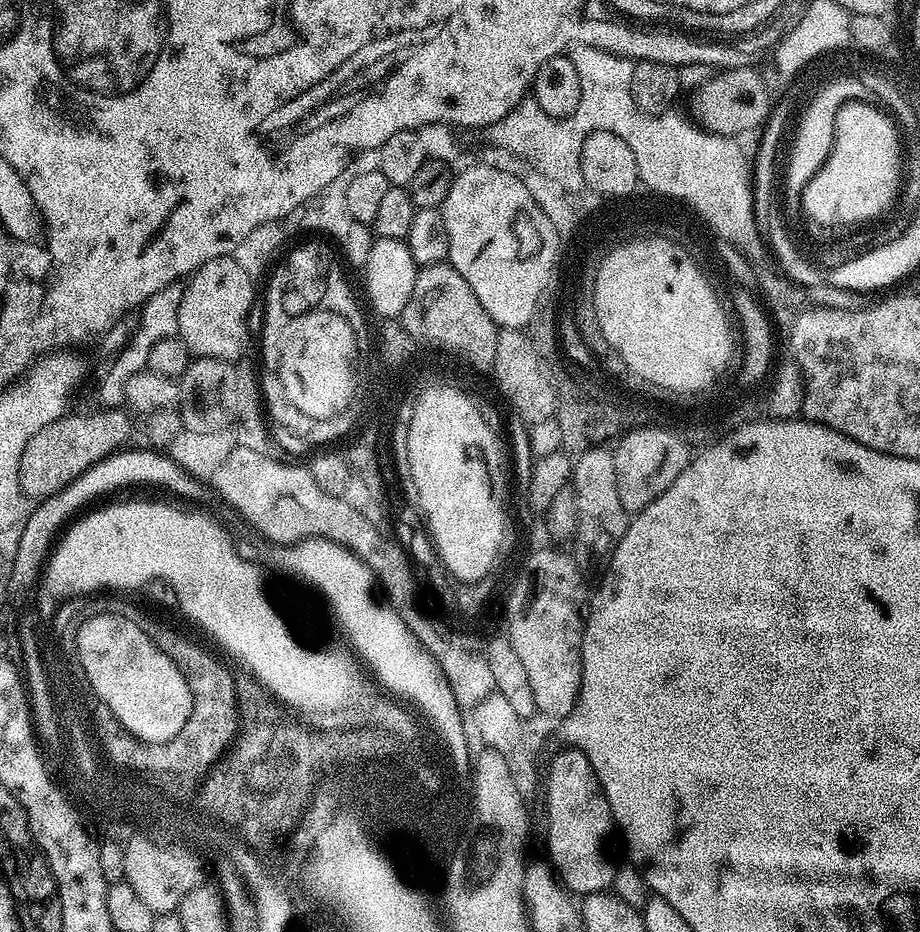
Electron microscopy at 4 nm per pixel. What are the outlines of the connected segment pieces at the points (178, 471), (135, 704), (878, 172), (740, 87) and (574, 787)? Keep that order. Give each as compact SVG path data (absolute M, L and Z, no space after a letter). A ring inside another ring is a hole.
M117 450L104 460L99 460L90 470L86 470L78 480L70 482L58 494L54 494L49 500L41 500L42 514L50 514L54 518L60 516L60 506L66 506L66 502L87 502L91 505L99 496L107 492L116 492L119 488L128 488L131 484L161 484L180 496L192 496L198 487L197 481L180 468L175 461L165 455L151 450L144 452L128 452L129 450ZM66 500L66 502L64 502Z
M100 612L75 631L77 654L85 667L85 676L94 694L110 708L125 730L146 743L162 744L175 739L182 726L186 726L186 718L190 718L192 709L190 686L178 666L174 666L174 662L166 658L166 654L162 654L155 642L137 624L129 620L127 615L115 616L112 612Z
M868 103L844 104L837 112L828 156L815 169L817 172L807 177L804 211L812 212L817 220L863 220L867 216L871 222L875 221L893 207L895 166L901 157L901 133L881 109Z
M749 65L729 67L720 76L710 79L698 94L694 114L709 135L739 137L763 127L772 111L770 96L761 76Z
M579 750L563 751L553 758L548 770L548 852L560 875L559 883L583 898L612 887L614 864L604 860L604 843L614 832L614 821L588 757Z

